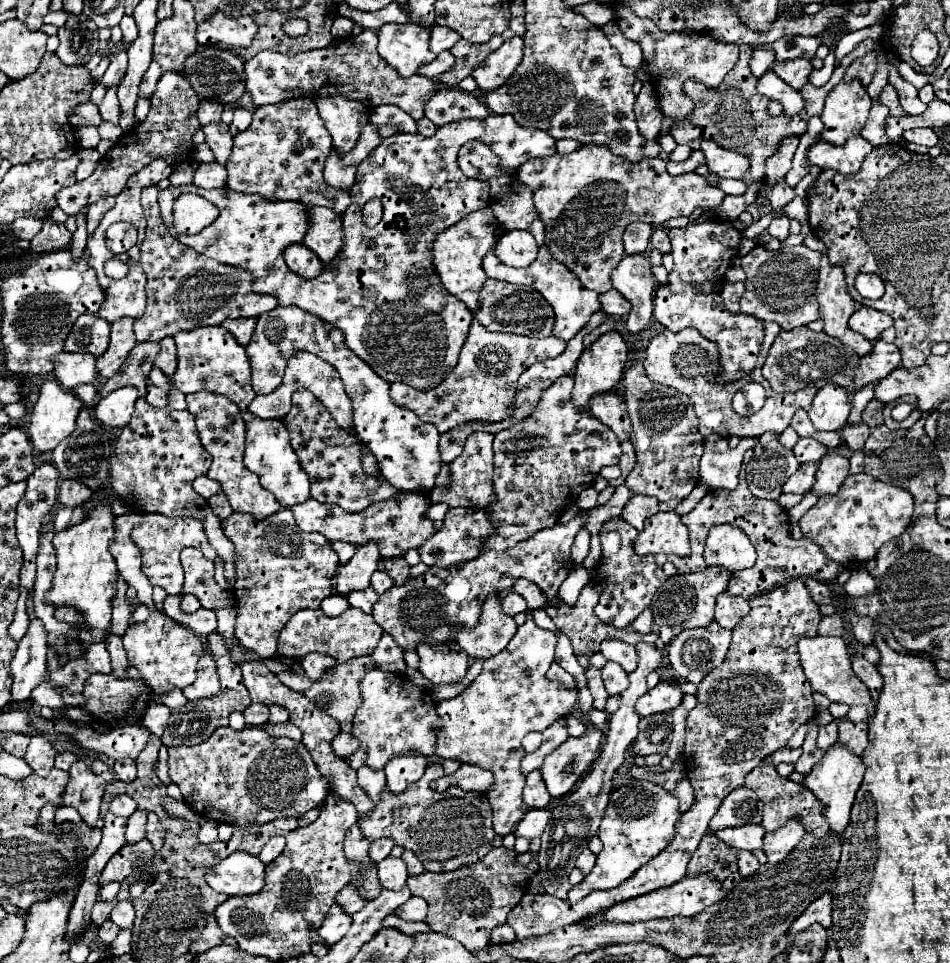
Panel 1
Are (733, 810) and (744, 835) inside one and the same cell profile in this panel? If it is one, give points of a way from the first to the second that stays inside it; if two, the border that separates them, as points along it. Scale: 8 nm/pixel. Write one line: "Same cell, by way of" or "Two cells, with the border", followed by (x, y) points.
Two cells, with the border (716, 833), (718, 831), (729, 828), (746, 826), (749, 824), (761, 824)

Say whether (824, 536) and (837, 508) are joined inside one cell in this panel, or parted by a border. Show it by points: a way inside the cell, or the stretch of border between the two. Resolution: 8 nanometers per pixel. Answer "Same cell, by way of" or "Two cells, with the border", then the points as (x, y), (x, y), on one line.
Same cell, by way of (837, 536)

